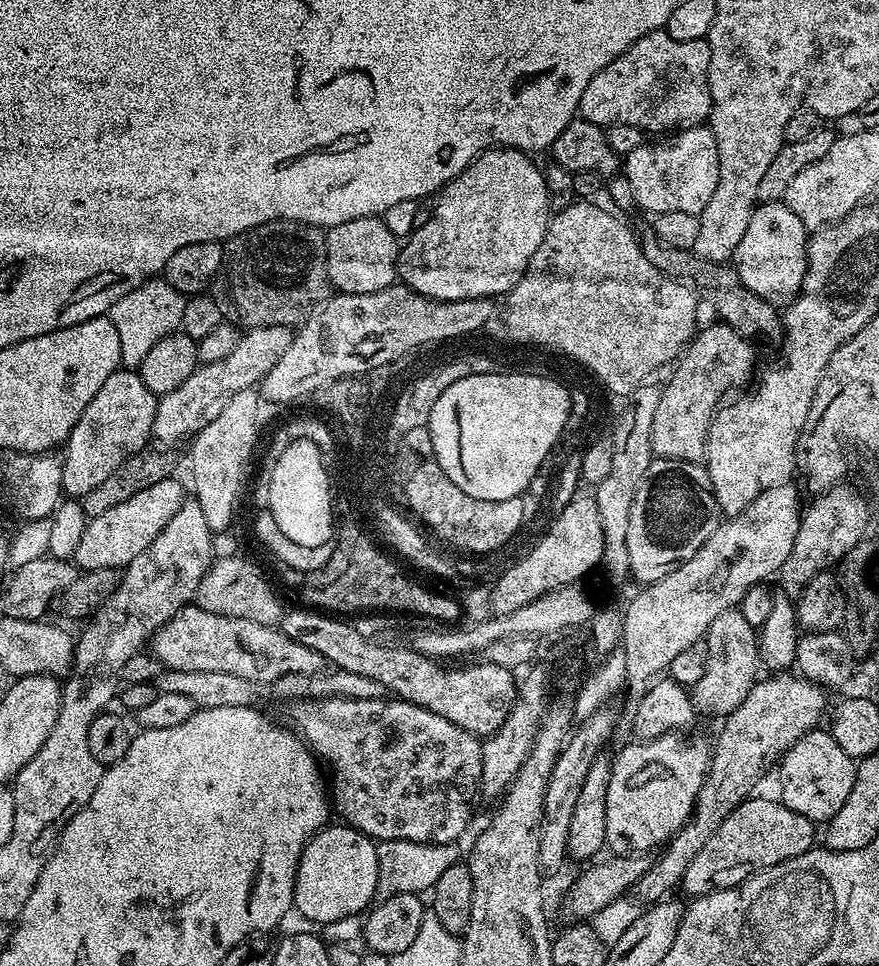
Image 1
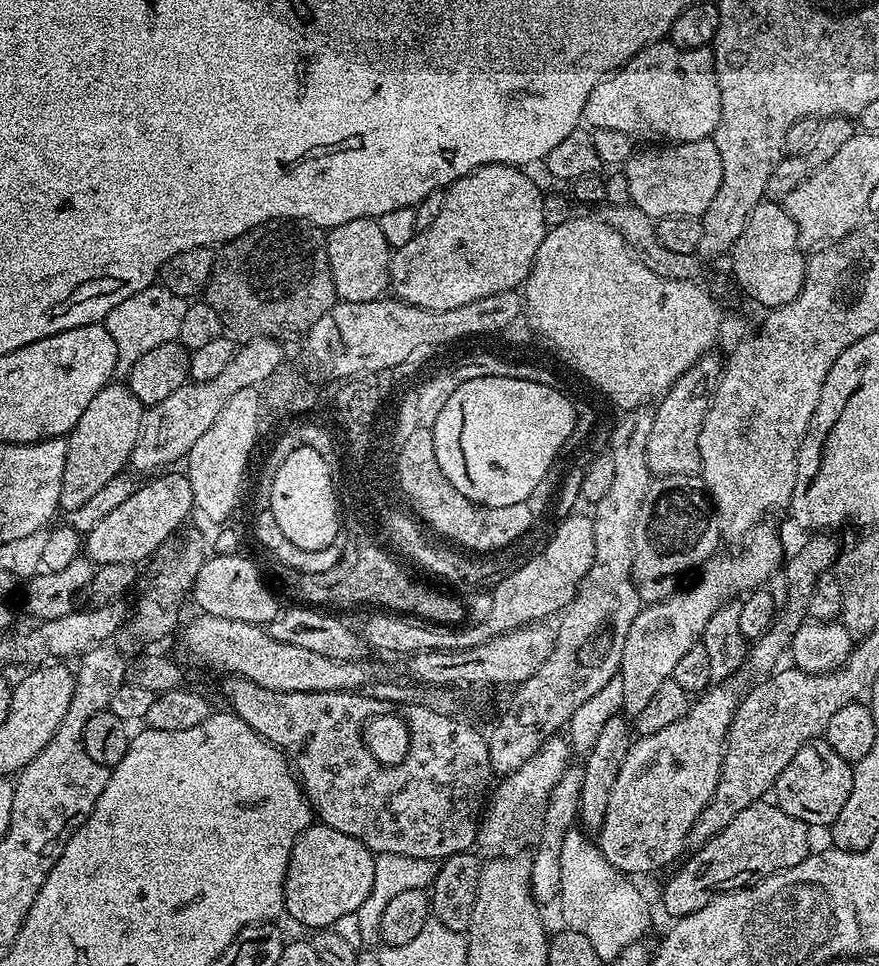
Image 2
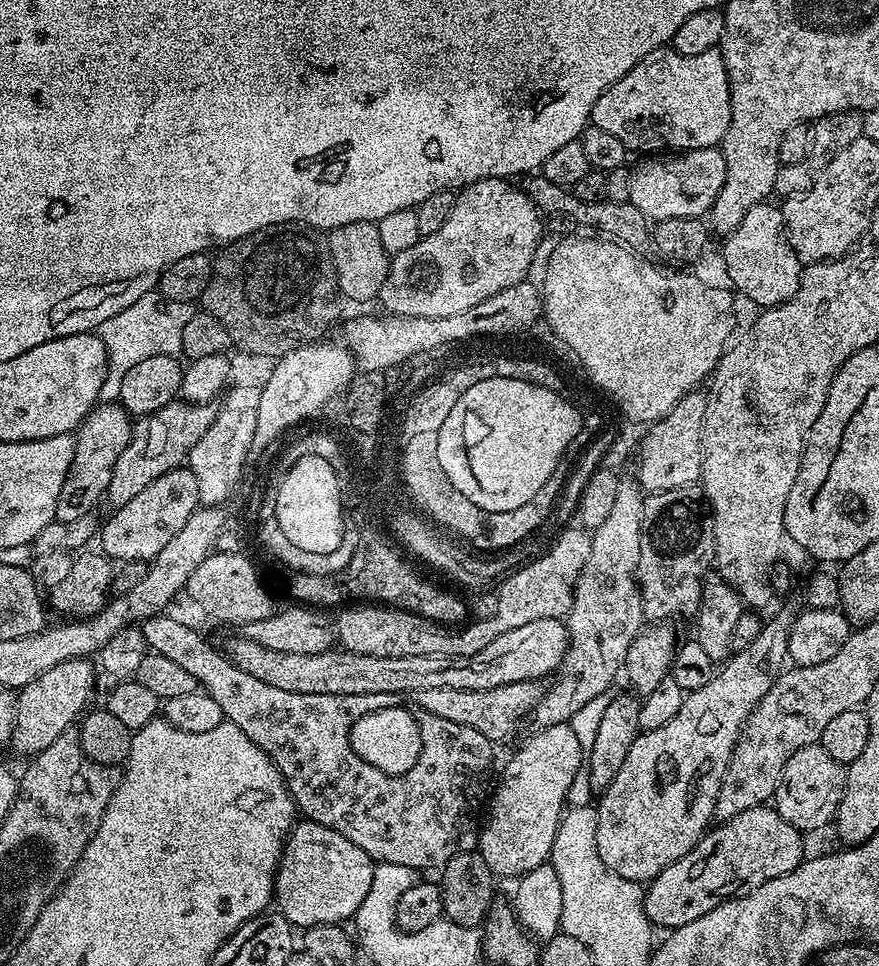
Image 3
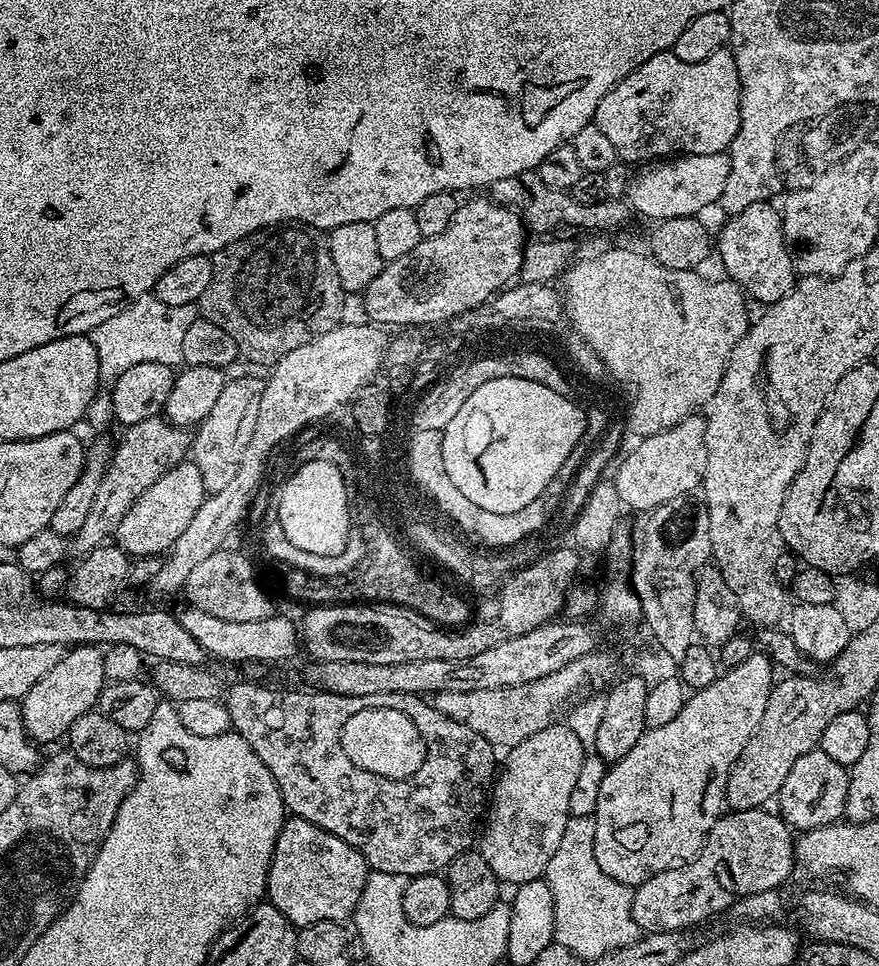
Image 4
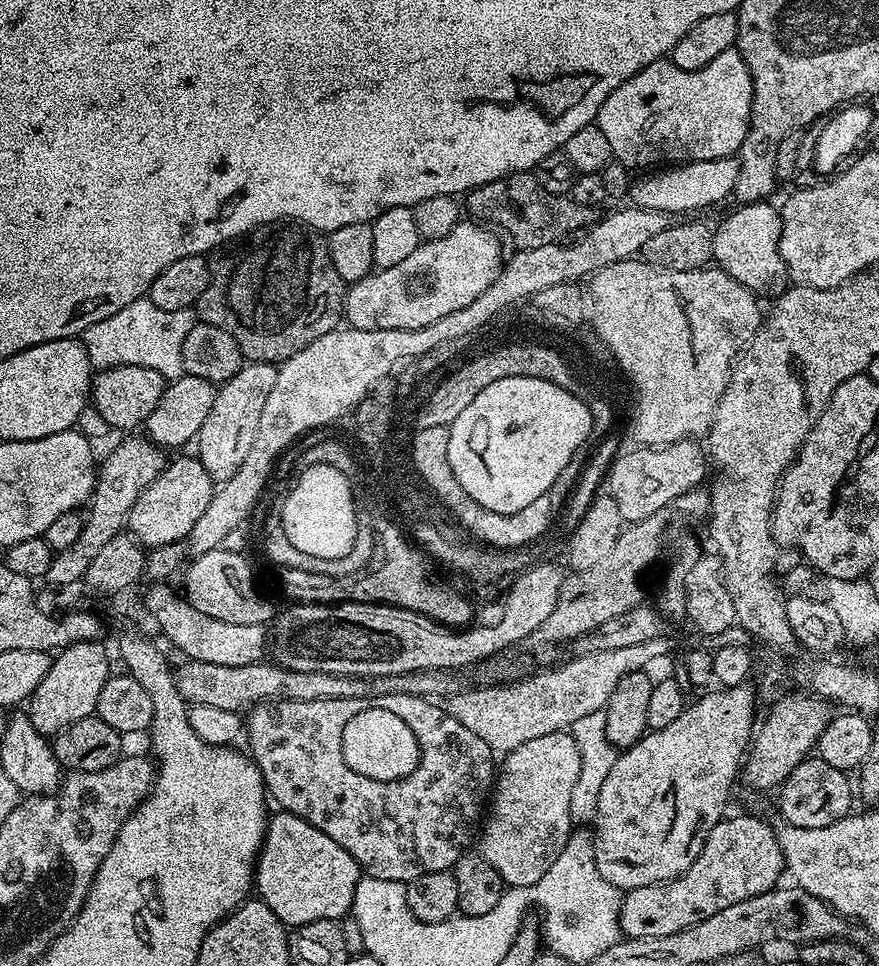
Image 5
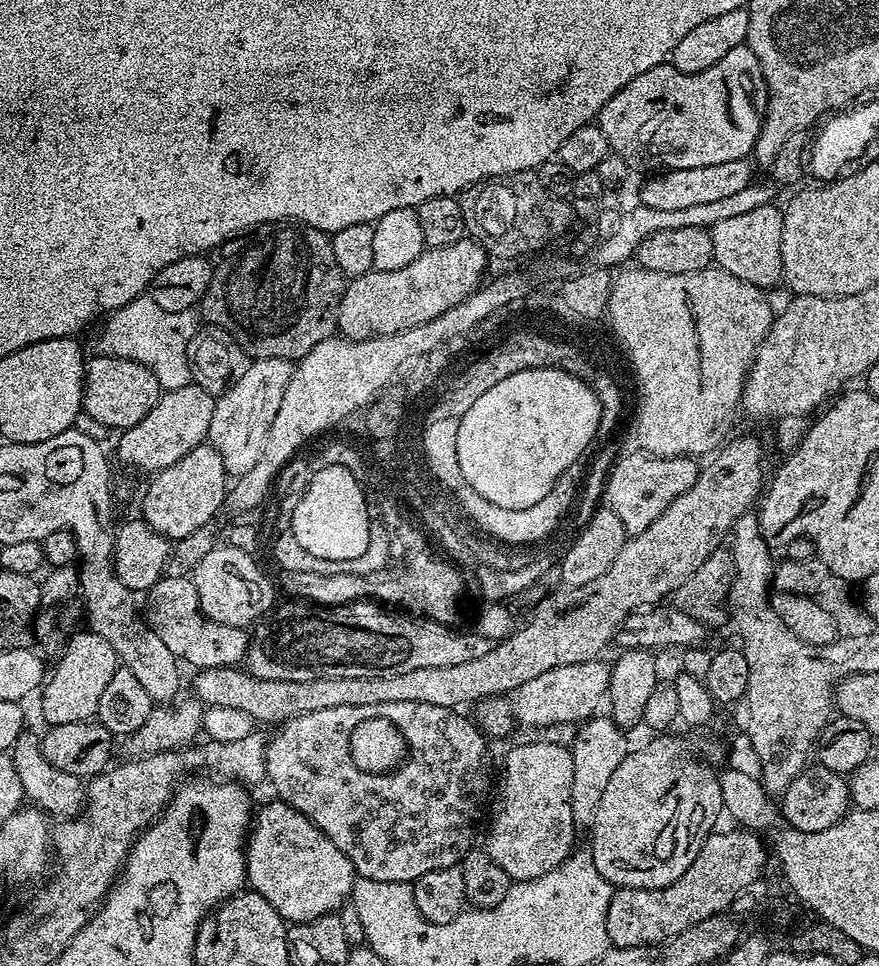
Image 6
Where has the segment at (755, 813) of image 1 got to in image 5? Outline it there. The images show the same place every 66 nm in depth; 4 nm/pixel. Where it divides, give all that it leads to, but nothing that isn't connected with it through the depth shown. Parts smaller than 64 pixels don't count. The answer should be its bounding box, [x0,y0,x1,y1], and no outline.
[620,816,786,940]

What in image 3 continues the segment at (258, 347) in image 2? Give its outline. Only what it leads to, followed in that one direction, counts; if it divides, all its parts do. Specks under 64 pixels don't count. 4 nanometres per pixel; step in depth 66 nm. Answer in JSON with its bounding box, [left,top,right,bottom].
[106,402,217,509]

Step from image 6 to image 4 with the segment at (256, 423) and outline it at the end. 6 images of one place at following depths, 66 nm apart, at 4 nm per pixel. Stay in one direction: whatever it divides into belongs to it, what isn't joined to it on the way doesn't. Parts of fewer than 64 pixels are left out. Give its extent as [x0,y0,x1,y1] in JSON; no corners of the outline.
[190,376,264,494]

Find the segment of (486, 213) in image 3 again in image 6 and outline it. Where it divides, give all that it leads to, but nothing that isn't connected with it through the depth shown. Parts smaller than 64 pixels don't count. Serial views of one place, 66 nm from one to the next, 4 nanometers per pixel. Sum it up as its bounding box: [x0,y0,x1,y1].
[336,238,489,340]

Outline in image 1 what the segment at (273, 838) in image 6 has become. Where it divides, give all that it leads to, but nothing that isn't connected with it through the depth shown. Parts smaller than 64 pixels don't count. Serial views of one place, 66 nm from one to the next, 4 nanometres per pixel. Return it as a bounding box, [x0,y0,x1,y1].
[293,822,377,926]

